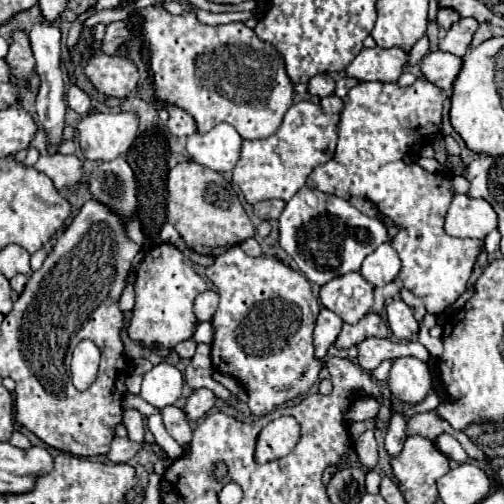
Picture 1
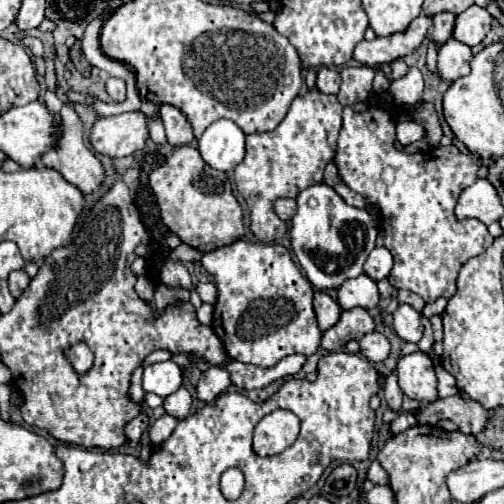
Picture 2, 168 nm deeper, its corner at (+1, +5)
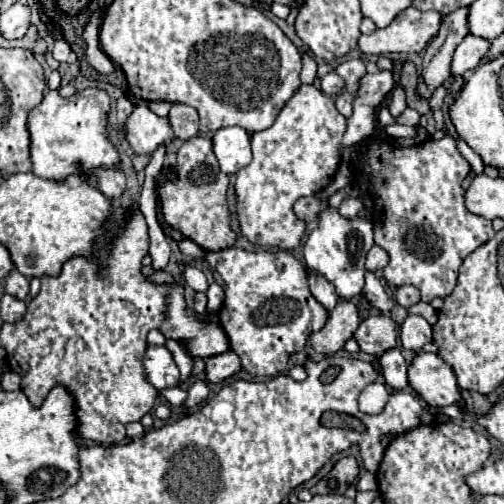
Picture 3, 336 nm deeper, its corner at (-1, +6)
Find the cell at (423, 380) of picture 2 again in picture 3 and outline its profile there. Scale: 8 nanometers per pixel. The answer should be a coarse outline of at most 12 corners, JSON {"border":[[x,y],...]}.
{"border":[[417,353],[409,385],[429,407],[463,401],[455,371]]}

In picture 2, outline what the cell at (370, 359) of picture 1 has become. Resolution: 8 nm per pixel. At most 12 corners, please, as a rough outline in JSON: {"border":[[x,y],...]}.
{"border":[[379,332],[359,340],[361,354],[371,362],[389,356],[389,342]]}

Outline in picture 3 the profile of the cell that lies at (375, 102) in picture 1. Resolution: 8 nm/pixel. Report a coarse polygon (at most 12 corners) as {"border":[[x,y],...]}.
{"border":[[453,137],[369,141],[389,285],[447,297],[491,221],[469,213]]}

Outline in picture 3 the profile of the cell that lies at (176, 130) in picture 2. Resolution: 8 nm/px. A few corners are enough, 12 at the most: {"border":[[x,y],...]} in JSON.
{"border":[[175,103],[169,113],[175,137],[199,133],[199,115],[191,105]]}

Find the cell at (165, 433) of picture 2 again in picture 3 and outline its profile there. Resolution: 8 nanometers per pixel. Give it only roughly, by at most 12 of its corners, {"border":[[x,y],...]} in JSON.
{"border":[[195,381],[189,387],[185,407],[205,401],[209,395],[207,381]]}

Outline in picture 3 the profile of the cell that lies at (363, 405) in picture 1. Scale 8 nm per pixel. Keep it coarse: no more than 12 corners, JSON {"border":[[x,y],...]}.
{"border":[[383,383],[367,385],[359,395],[363,413],[381,413],[389,389]]}

